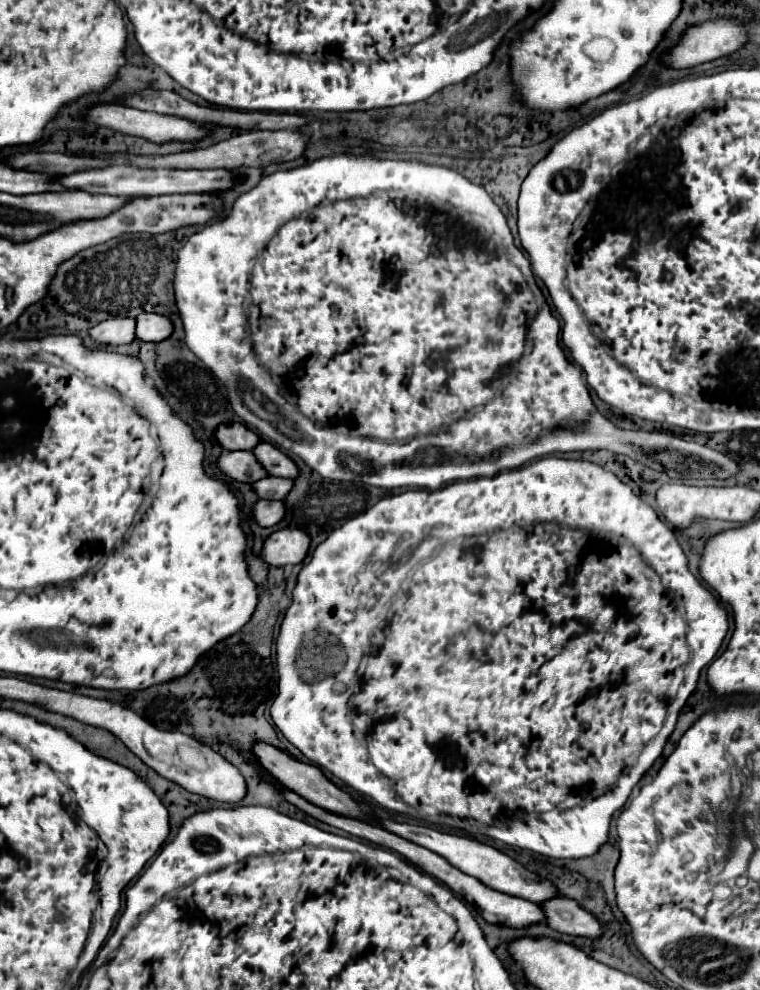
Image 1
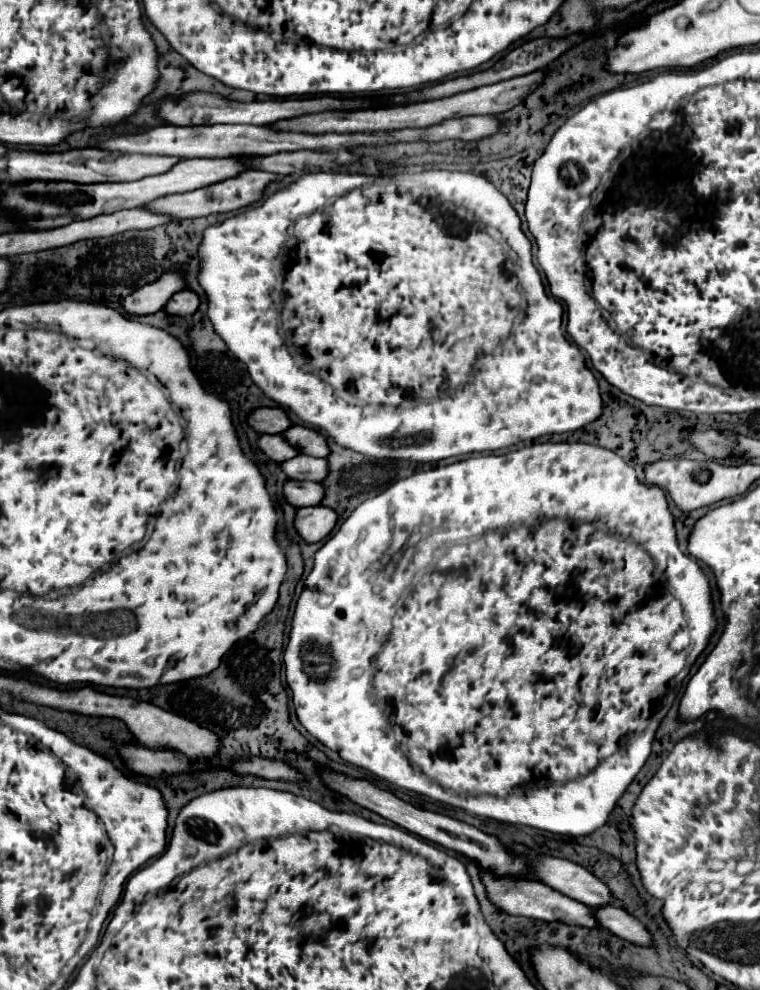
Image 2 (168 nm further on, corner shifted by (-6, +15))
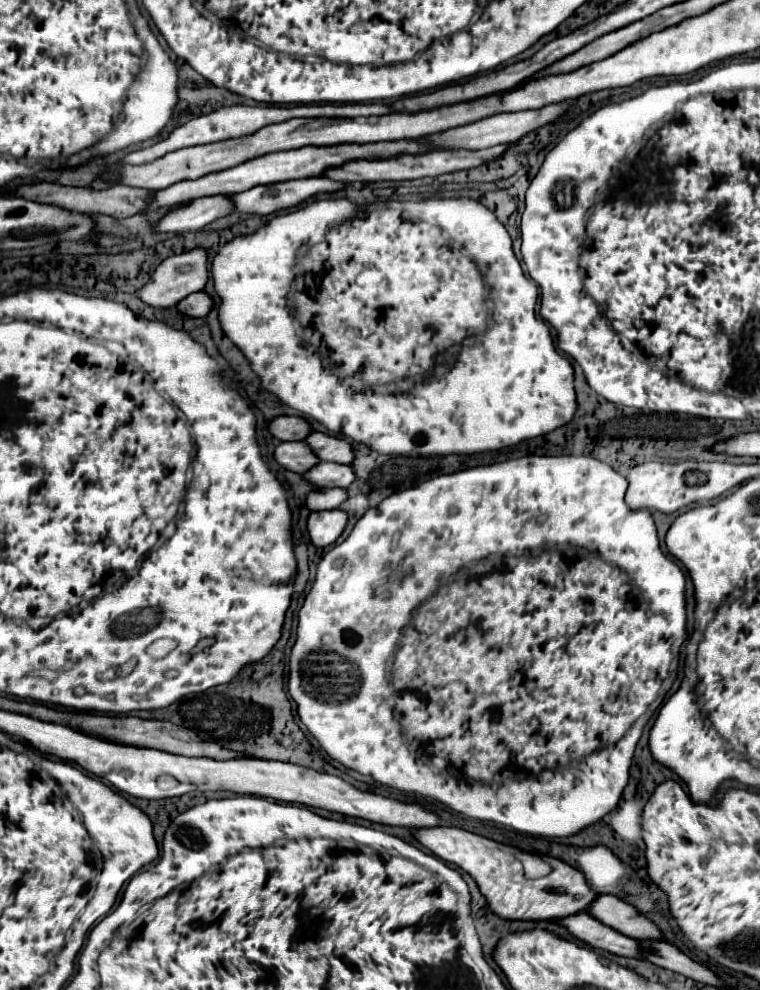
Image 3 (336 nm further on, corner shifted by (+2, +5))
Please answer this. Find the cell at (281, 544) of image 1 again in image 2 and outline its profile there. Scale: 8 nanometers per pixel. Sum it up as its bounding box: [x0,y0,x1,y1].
[295,506,337,542]

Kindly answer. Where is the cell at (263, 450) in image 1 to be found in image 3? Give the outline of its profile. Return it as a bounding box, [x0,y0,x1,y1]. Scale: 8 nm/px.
[305,432,353,464]

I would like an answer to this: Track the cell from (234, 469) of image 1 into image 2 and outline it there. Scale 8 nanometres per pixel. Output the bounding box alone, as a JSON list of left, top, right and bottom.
[259,434,299,462]

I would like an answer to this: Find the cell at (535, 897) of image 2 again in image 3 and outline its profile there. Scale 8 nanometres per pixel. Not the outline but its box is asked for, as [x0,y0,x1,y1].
[555,914,641,958]

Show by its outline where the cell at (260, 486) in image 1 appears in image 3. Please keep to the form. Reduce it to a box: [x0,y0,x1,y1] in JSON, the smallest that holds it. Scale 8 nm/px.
[303,462,351,488]

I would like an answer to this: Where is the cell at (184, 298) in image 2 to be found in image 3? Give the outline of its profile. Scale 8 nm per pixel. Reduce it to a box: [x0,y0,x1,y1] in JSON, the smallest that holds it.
[177,292,213,318]

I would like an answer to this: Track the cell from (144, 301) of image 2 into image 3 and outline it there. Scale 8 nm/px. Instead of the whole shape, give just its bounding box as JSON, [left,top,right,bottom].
[135,250,209,308]

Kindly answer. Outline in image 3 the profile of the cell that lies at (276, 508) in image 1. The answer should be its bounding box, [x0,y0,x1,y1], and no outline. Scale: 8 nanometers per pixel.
[305,488,343,512]

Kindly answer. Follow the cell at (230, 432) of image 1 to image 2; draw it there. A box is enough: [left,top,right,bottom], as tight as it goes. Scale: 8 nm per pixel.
[249,408,291,434]

